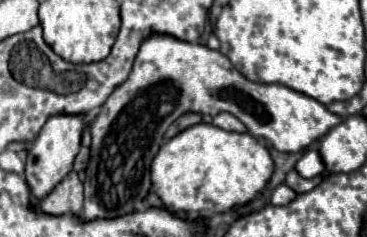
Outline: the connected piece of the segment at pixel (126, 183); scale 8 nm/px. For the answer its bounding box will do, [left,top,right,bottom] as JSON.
[83,34,341,220]

